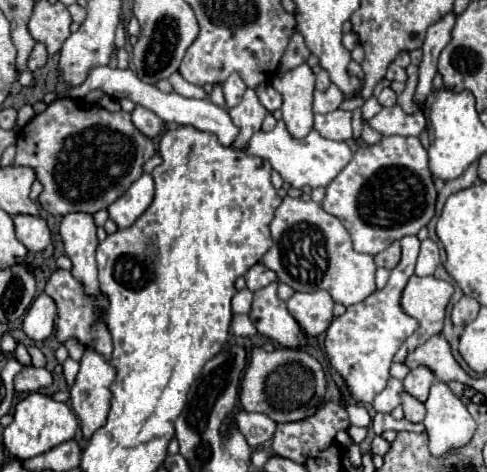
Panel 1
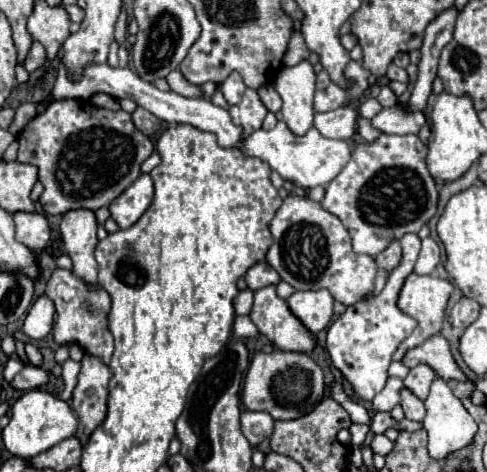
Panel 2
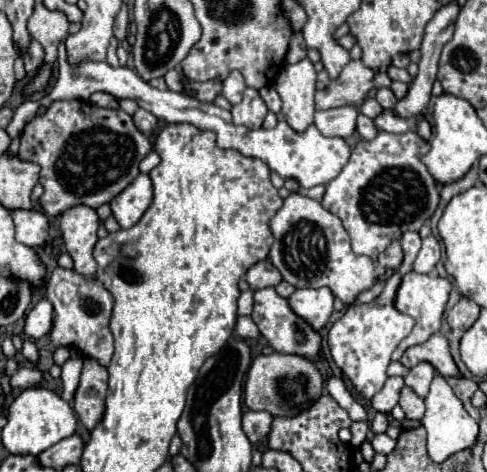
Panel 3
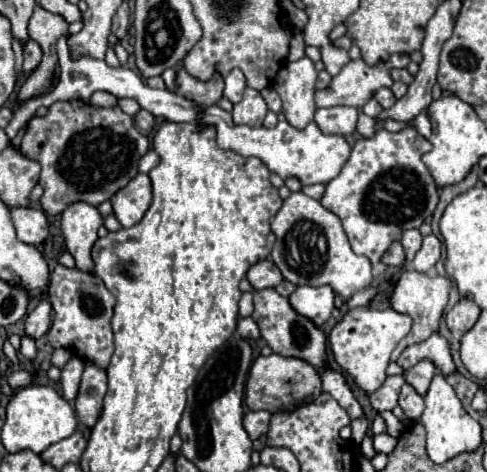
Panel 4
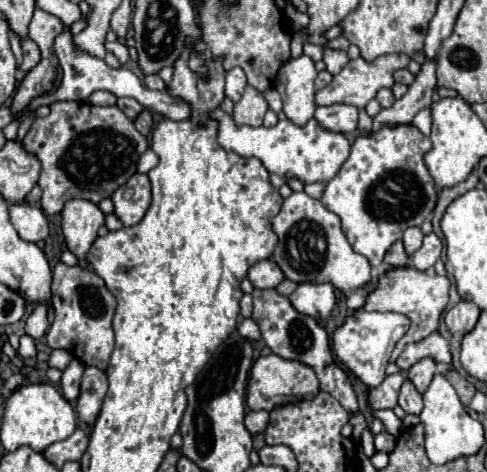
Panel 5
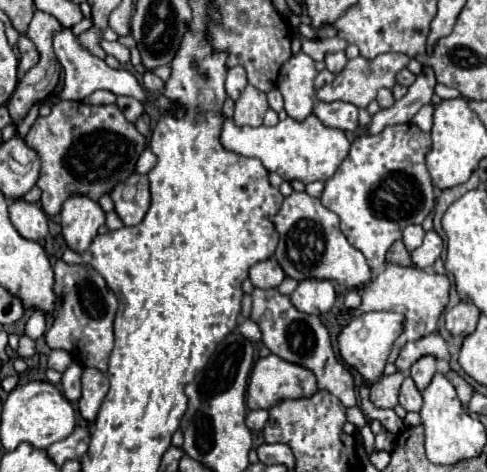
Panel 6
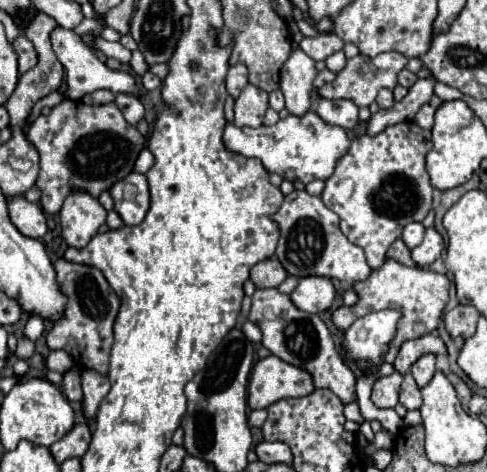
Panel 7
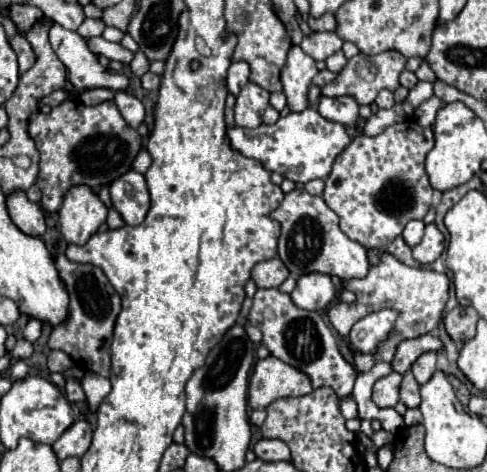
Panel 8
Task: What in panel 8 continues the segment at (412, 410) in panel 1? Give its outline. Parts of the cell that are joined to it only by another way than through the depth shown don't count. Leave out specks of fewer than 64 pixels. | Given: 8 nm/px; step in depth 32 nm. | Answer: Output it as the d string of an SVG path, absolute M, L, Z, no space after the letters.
M408 370L402 374L402 384L400 384L400 400L408 406L408 408L416 408L420 404L420 394L418 394L418 382L414 378L414 374Z

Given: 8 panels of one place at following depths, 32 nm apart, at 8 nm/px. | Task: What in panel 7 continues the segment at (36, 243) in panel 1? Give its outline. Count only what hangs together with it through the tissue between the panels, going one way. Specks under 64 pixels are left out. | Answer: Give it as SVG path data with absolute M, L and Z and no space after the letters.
M22 194L8 200L8 212L12 224L28 238L42 238L46 234L46 216L38 204L28 202Z

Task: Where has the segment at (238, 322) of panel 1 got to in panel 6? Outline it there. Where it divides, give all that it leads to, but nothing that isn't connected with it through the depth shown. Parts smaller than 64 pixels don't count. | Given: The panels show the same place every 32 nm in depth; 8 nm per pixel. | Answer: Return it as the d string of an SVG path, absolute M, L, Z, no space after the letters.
M246 320L246 322L242 322L240 326L238 326L238 330L248 338L248 340L252 340L252 342L260 342L260 338L262 338L262 334L260 334L260 328L252 322L252 320Z

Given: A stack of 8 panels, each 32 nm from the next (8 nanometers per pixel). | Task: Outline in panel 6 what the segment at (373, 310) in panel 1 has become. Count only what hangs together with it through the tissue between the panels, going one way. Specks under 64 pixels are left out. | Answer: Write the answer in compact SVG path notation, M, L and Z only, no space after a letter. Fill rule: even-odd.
M410 224L404 228L404 244L408 248L408 252L412 252L414 248L418 248L424 240L424 228L420 224ZM368 312L364 316L352 318L352 322L348 326L344 326L338 336L338 350L340 350L342 360L346 364L354 366L366 382L370 382L370 384L378 382L382 378L382 368L386 364L390 348L400 334L402 320L404 320L404 316L390 314L390 312Z

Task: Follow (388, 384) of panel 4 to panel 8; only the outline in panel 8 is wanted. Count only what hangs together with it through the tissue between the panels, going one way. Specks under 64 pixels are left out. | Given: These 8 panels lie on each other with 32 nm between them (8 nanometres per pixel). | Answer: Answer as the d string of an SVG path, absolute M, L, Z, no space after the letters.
M392 372L392 374L384 376L384 378L380 378L380 380L374 384L372 400L374 400L378 406L382 406L382 408L396 406L400 382L402 382L402 376L400 376L398 372Z

